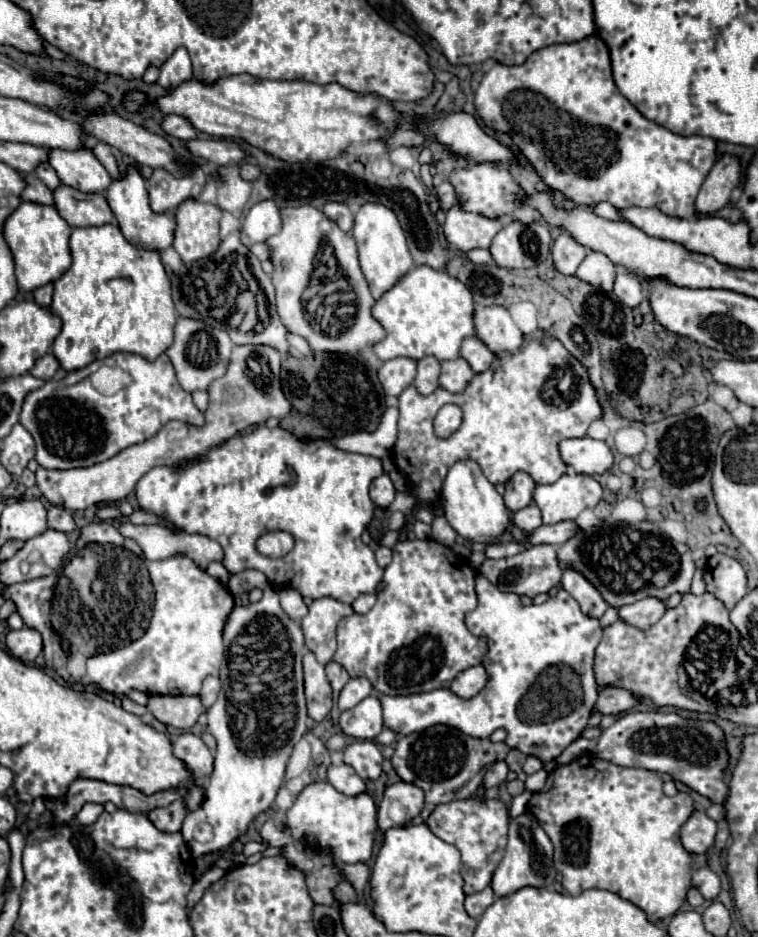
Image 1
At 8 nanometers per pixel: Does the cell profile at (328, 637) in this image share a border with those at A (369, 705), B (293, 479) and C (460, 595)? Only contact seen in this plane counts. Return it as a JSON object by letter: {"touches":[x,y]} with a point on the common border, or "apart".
{"A":"apart","B":{"touches":[332,598]},"C":{"touches":[335,634]}}

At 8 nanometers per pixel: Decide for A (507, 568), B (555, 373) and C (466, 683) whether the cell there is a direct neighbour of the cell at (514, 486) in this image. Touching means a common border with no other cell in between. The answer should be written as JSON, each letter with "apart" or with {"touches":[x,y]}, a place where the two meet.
{"A":"apart","B":{"touches":[524,472]},"C":"apart"}

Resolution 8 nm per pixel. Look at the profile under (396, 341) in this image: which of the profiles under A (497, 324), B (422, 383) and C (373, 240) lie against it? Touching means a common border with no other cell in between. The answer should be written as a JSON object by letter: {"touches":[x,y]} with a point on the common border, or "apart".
{"A":{"touches":[473,321]},"B":{"touches":[429,355]},"C":{"touches":[395,284]}}

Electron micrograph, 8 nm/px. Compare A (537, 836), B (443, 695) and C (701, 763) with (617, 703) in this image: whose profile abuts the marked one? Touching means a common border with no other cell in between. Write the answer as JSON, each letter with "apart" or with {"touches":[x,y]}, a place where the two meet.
{"A":"apart","B":{"touches":[596,701]},"C":{"touches":[626,711]}}

